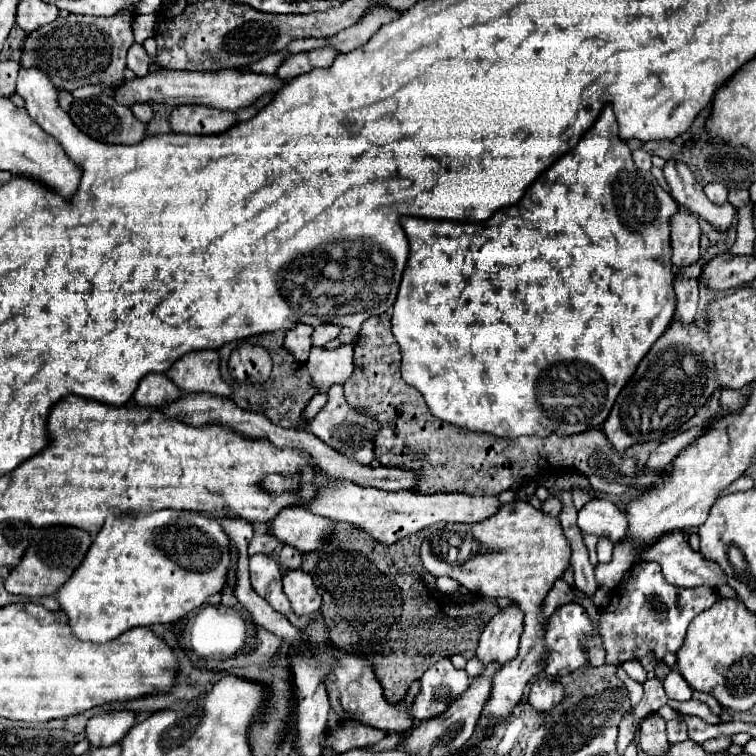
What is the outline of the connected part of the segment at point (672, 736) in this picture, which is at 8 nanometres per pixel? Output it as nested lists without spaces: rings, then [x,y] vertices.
[[[667,721],[667,737],[671,743],[687,741],[687,725],[683,721]]]

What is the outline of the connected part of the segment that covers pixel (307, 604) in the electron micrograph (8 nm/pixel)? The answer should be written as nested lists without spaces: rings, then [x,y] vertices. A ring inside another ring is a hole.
[[[287,569],[283,573],[283,593],[297,617],[311,615],[321,607],[321,593],[317,591],[313,579],[301,569]]]

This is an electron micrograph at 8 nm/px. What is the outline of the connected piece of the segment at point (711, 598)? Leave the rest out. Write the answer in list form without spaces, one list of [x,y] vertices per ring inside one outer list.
[[[635,563],[617,587],[613,601],[599,613],[607,663],[621,665],[647,653],[653,653],[657,661],[661,661],[665,653],[677,653],[683,645],[691,619],[697,617],[703,609],[709,609],[715,601],[717,593],[715,589],[707,589],[707,585],[701,585],[699,589],[679,589],[665,581],[659,563]]]

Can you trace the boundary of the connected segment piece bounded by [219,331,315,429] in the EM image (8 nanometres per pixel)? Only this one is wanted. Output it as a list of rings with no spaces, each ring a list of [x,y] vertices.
[[[275,331],[275,333],[263,333],[263,335],[253,335],[251,341],[257,343],[257,345],[263,345],[271,359],[273,359],[273,371],[271,371],[271,377],[261,385],[261,387],[239,387],[237,383],[233,383],[233,377],[229,377],[229,371],[227,371],[227,361],[229,361],[229,355],[231,351],[235,349],[233,343],[227,343],[219,349],[219,355],[221,355],[221,373],[225,377],[225,381],[229,381],[233,385],[233,395],[231,399],[247,409],[247,411],[255,411],[255,413],[263,413],[265,417],[269,417],[273,423],[281,425],[281,427],[299,427],[299,425],[307,425],[307,421],[301,421],[303,417],[303,411],[305,407],[309,405],[311,397],[315,395],[315,385],[311,385],[311,375],[307,373],[307,367],[301,365],[299,361],[295,361],[295,357],[291,357],[285,347],[283,347],[283,339],[285,339],[285,331]]]

